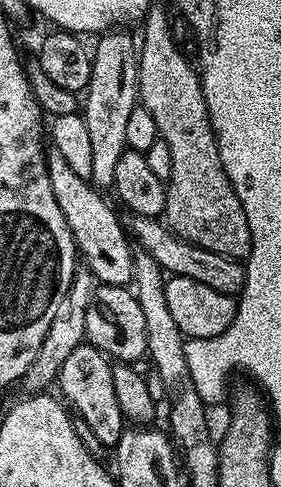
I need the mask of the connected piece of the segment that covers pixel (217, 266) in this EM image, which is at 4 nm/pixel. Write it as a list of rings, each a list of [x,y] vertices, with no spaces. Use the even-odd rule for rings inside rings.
[[[141,216],[131,221],[133,222],[129,224],[129,228],[137,244],[137,239],[139,239],[141,246],[139,248],[142,249],[144,253],[152,256],[164,273],[170,274],[171,276],[193,278],[197,282],[201,282],[203,285],[209,286],[219,293],[230,296],[238,295],[239,292],[242,291],[245,268],[238,259],[218,256],[215,252],[198,248],[195,244],[189,244],[186,240],[179,239],[179,237],[167,227],[166,223],[160,222],[158,219]]]

